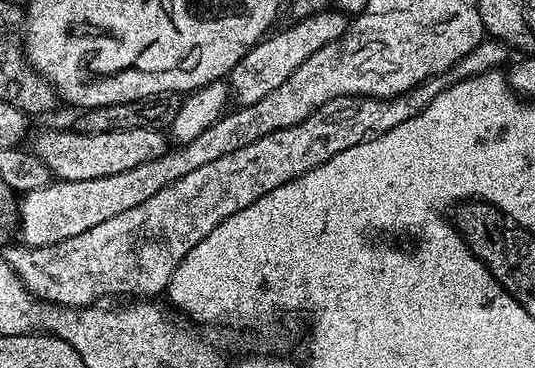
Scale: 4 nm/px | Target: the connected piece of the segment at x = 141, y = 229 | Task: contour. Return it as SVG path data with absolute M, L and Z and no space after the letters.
M486 40L444 74L428 78L398 98L339 96L329 100L313 110L307 120L263 136L247 144L247 148L239 148L239 152L219 156L219 160L211 160L211 164L203 164L203 168L195 168L195 172L187 172L187 176L179 176L175 184L167 184L167 188L155 192L151 200L143 200L143 204L128 212L119 212L119 216L111 216L111 220L103 220L103 224L79 232L79 236L71 236L53 246L28 247L21 258L25 267L19 270L19 277L34 299L52 302L54 306L84 308L109 300L105 298L149 300L164 295L183 256L187 256L203 236L223 224L227 216L235 216L235 212L247 208L247 204L255 204L259 196L267 196L267 192L327 164L327 160L339 156L339 152L375 140L383 136L383 132L391 132L391 128L403 124L403 120L419 116L447 87L460 84L464 78L504 67L508 54L511 50L505 43Z

